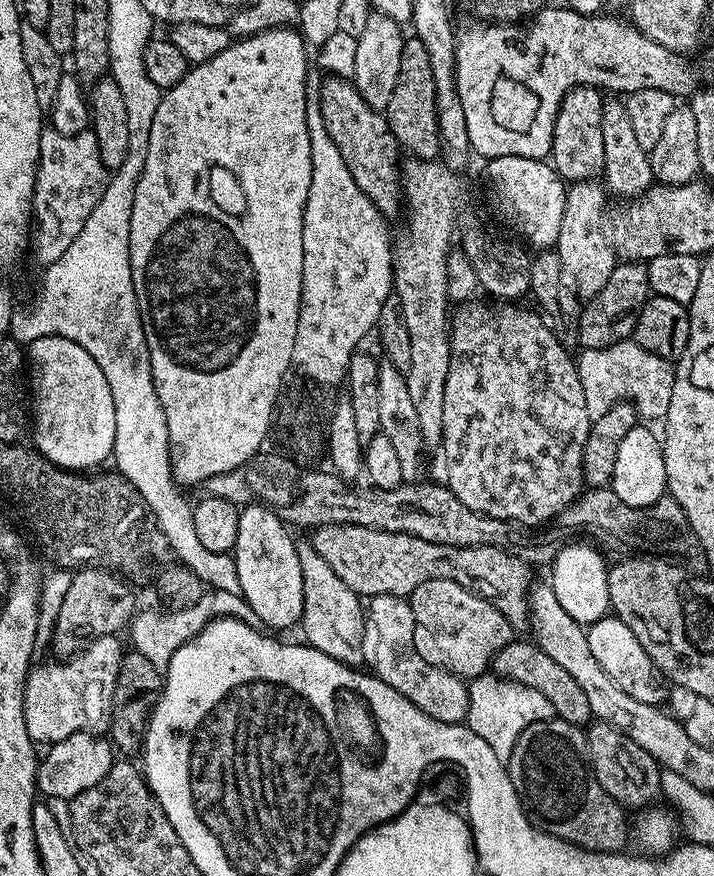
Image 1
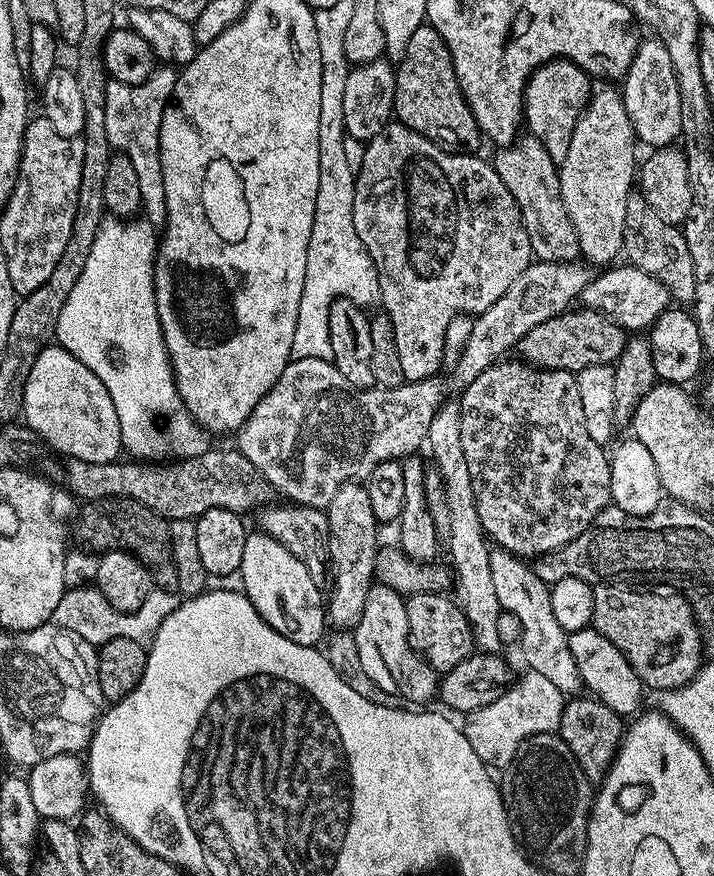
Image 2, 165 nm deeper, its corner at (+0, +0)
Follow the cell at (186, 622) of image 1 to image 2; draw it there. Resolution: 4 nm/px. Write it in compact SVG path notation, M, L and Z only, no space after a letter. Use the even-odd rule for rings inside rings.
M81 586L67 589L57 609L51 618L51 623L57 628L74 633L80 640L90 642L98 648L101 644L112 641L114 637L129 638L132 642L147 645L155 636L158 626L172 613L179 604L177 595L152 589L148 592L142 603L132 612L119 612L98 588L94 586Z

